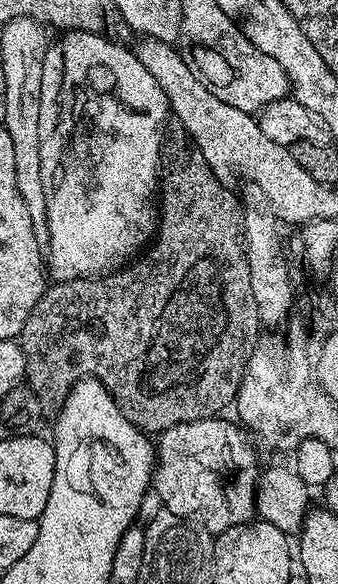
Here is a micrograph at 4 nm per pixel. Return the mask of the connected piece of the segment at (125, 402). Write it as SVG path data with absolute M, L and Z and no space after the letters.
M228 187L223 191L221 206L181 206L181 212L177 212L177 224L162 224L157 239L134 262L98 278L60 280L52 283L52 288L51 285L44 287L43 297L39 299L37 306L33 306L33 314L29 314L17 342L23 347L27 359L26 383L35 391L48 413L58 413L65 398L71 393L71 387L77 380L84 378L94 378L108 386L119 384L119 392L117 388L114 393L119 409L123 411L127 420L148 434L161 434L166 428L185 422L210 420L218 417L222 408L230 409L234 405L235 395L239 392L251 351L256 348L260 339L258 336L259 328L261 329L257 302L253 302L253 286L249 286L247 246L243 242L244 211L244 205L239 205L235 192Z

